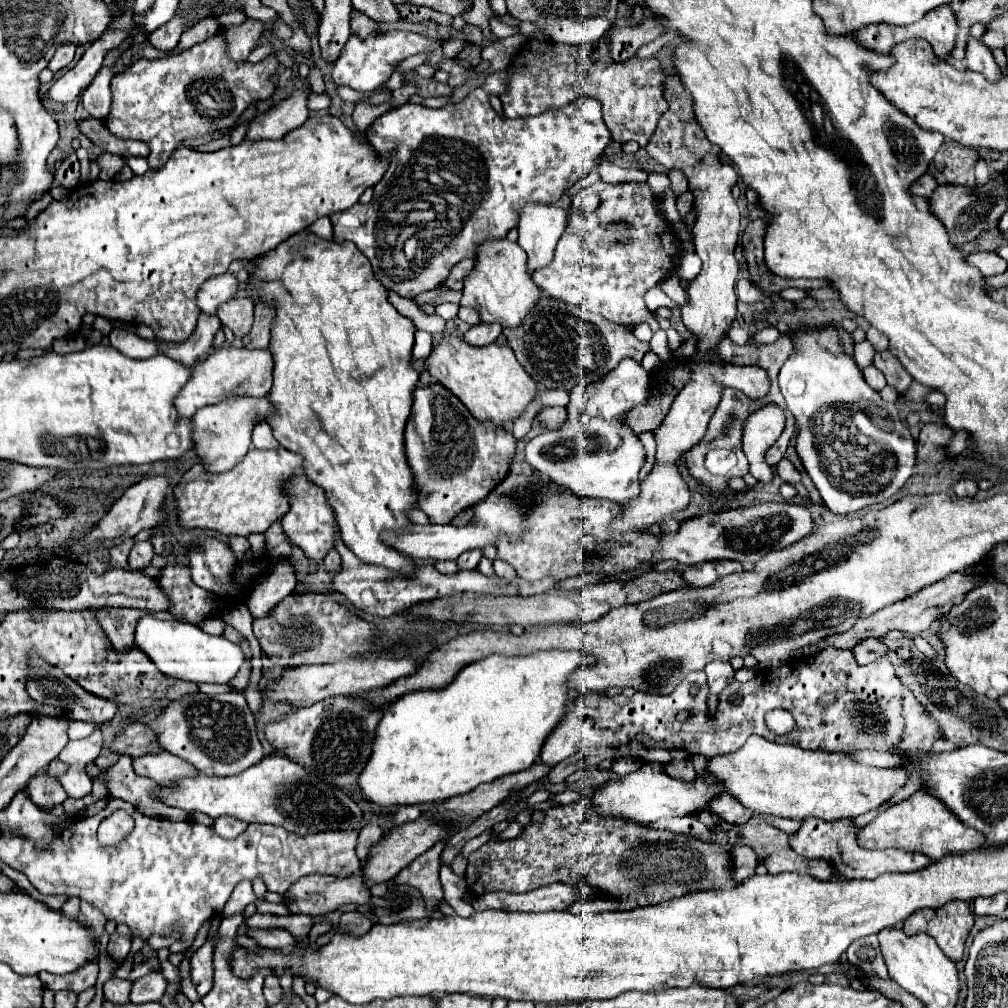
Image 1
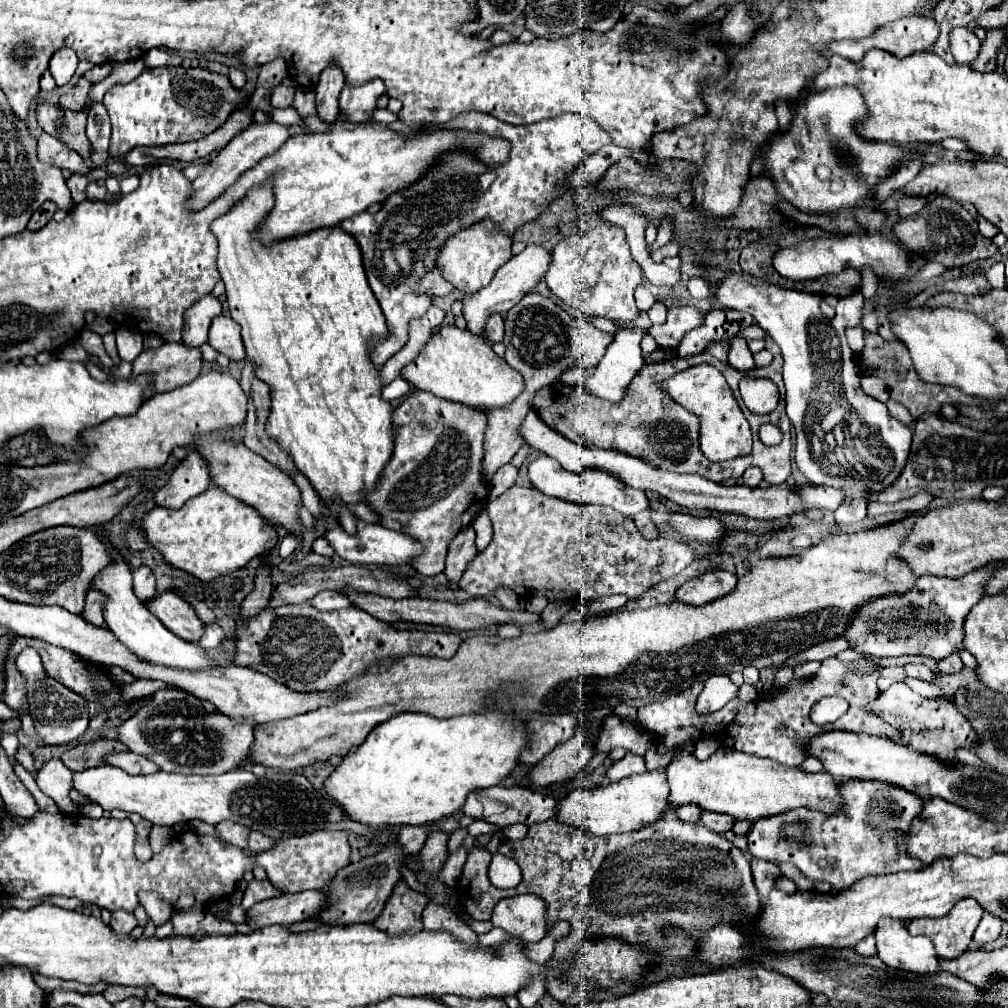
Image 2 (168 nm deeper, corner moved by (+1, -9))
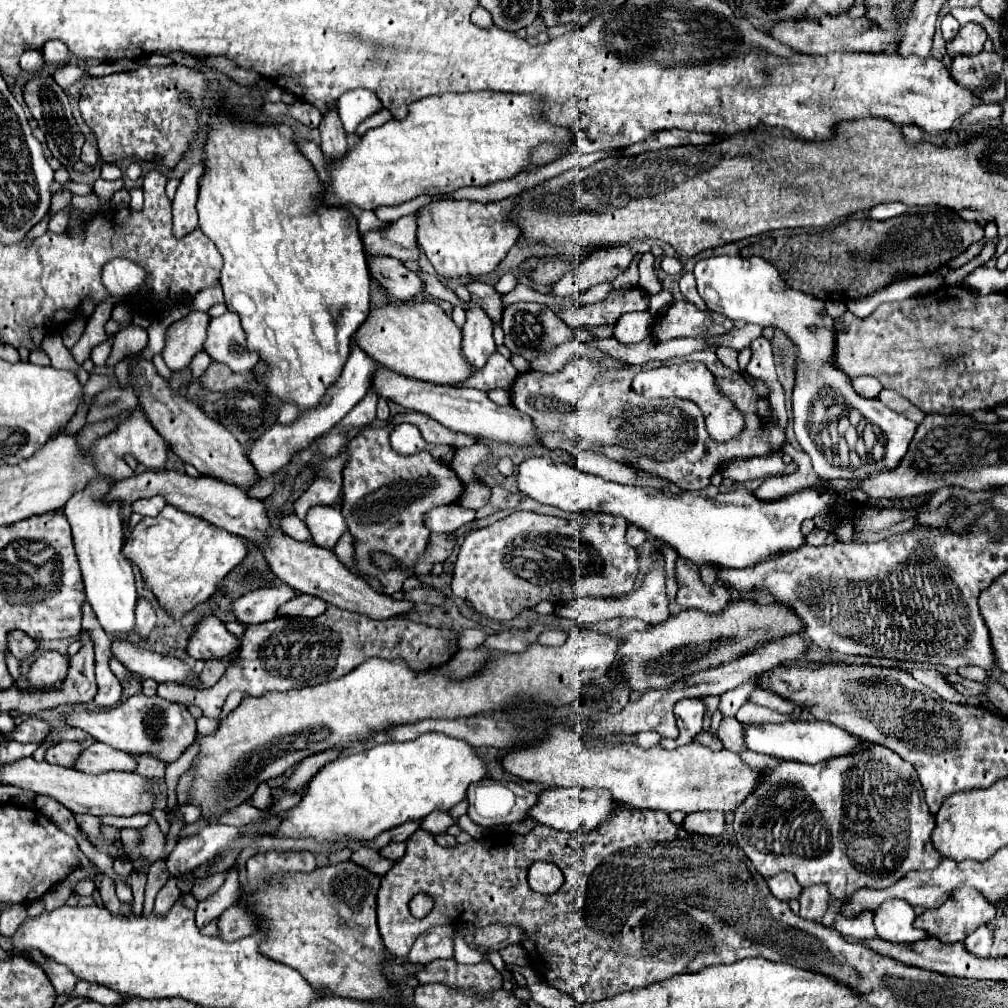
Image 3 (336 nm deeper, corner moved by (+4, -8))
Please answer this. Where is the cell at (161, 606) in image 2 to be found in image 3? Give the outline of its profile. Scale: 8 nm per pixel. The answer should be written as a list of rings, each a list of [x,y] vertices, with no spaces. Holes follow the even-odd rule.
[[[203,616],[193,634],[187,640],[187,654],[195,660],[209,660],[209,658],[231,658],[235,660],[237,652],[237,638],[229,634],[223,622],[215,616]]]

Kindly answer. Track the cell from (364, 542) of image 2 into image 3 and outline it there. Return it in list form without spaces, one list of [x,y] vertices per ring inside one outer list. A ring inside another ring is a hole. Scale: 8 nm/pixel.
[[[313,506],[307,512],[307,528],[313,542],[327,550],[333,550],[339,538],[349,532],[339,506]]]

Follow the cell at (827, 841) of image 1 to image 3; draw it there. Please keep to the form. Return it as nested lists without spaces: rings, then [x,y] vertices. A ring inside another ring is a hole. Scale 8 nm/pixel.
[[[875,744],[871,752],[841,756],[813,766],[781,762],[767,772],[757,790],[737,808],[733,820],[737,844],[761,876],[767,878],[787,870],[795,874],[801,886],[827,884],[835,900],[845,900],[859,888],[887,888],[909,870],[937,868],[941,856],[933,850],[929,840],[933,826],[935,822],[915,768],[889,748]]]

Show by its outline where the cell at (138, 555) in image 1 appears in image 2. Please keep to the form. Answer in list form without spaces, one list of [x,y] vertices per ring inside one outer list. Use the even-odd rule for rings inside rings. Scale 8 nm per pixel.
[[[148,567],[134,569],[134,593],[140,601],[150,601],[156,595],[154,589],[154,575]]]

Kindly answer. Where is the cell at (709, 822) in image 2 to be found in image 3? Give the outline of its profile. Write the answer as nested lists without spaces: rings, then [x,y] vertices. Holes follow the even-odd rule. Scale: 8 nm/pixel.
[[[693,812],[685,818],[683,828],[693,834],[705,836],[719,836],[725,830],[725,818],[721,812]]]

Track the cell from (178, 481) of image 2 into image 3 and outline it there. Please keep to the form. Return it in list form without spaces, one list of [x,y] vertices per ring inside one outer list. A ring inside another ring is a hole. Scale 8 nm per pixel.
[[[153,496],[153,498],[141,498],[137,500],[133,506],[135,512],[139,512],[141,516],[157,516],[163,508],[165,508],[165,498],[163,496]]]

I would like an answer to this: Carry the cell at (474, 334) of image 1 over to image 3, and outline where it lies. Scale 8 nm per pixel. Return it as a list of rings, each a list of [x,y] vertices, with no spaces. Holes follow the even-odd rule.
[[[467,282],[467,288],[473,296],[473,300],[485,310],[485,314],[495,322],[501,324],[501,314],[503,314],[503,304],[501,304],[501,294],[483,282]]]

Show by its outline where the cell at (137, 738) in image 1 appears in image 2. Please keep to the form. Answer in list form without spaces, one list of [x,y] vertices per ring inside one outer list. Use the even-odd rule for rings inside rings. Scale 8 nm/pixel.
[[[94,739],[64,751],[60,759],[70,771],[84,771],[84,769],[102,765],[104,763],[102,757],[114,751],[126,751],[126,747],[116,739]]]

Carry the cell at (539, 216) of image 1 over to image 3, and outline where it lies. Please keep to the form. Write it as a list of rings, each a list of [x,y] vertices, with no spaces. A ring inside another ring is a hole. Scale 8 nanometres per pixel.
[[[469,302],[465,314],[467,322],[463,326],[463,354],[479,370],[497,350],[493,340],[493,326],[489,326],[489,318],[483,318],[483,310],[475,302]]]

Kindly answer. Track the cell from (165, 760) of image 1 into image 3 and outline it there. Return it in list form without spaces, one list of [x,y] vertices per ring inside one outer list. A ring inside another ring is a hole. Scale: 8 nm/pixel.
[[[93,742],[77,760],[75,764],[77,770],[87,772],[87,774],[101,774],[107,770],[125,770],[125,772],[135,772],[137,762],[131,754],[119,752],[107,744]]]

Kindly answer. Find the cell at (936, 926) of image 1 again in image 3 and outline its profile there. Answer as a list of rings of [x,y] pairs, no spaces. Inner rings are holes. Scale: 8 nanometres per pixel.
[[[961,888],[951,894],[951,898],[935,910],[925,910],[921,916],[915,918],[915,926],[923,928],[929,936],[935,936],[943,944],[953,944],[953,942],[963,942],[979,924],[989,922],[995,916],[993,904],[989,904],[977,890],[973,888]]]

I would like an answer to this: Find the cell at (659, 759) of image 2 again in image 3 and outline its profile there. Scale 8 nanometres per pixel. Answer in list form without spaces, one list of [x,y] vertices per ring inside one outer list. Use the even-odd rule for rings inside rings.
[[[687,698],[679,700],[675,704],[675,718],[679,726],[679,738],[674,740],[664,738],[660,744],[667,749],[689,744],[697,732],[703,728],[703,714],[705,714],[705,702],[701,698]]]

